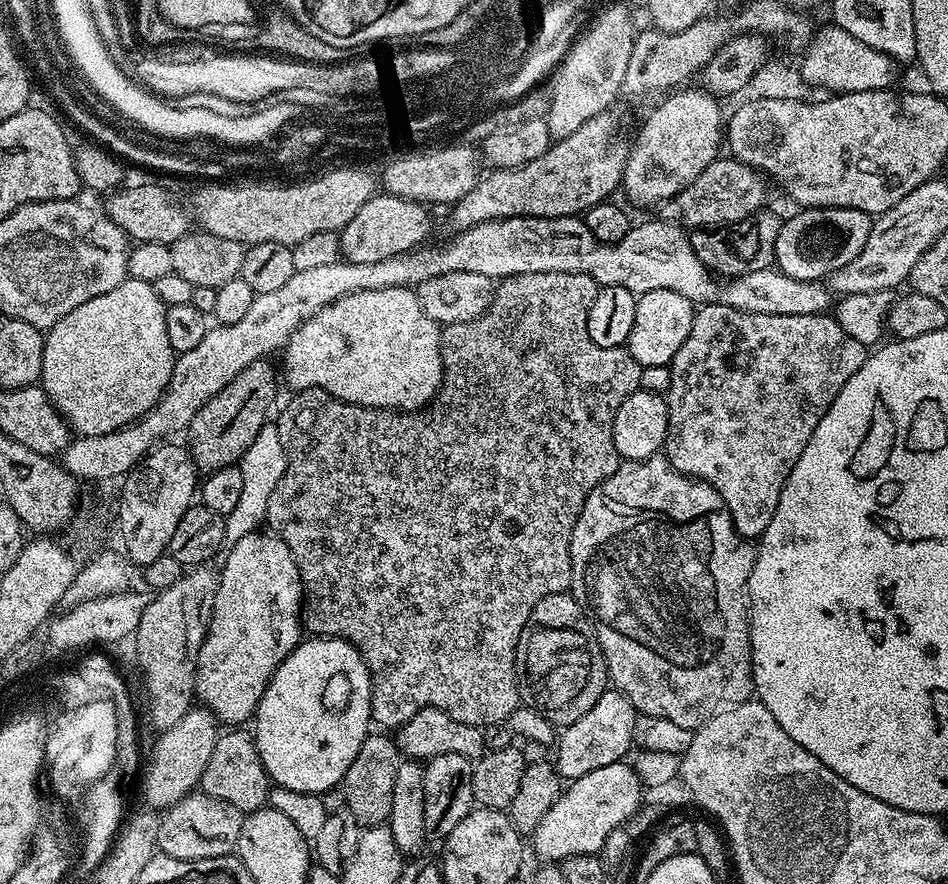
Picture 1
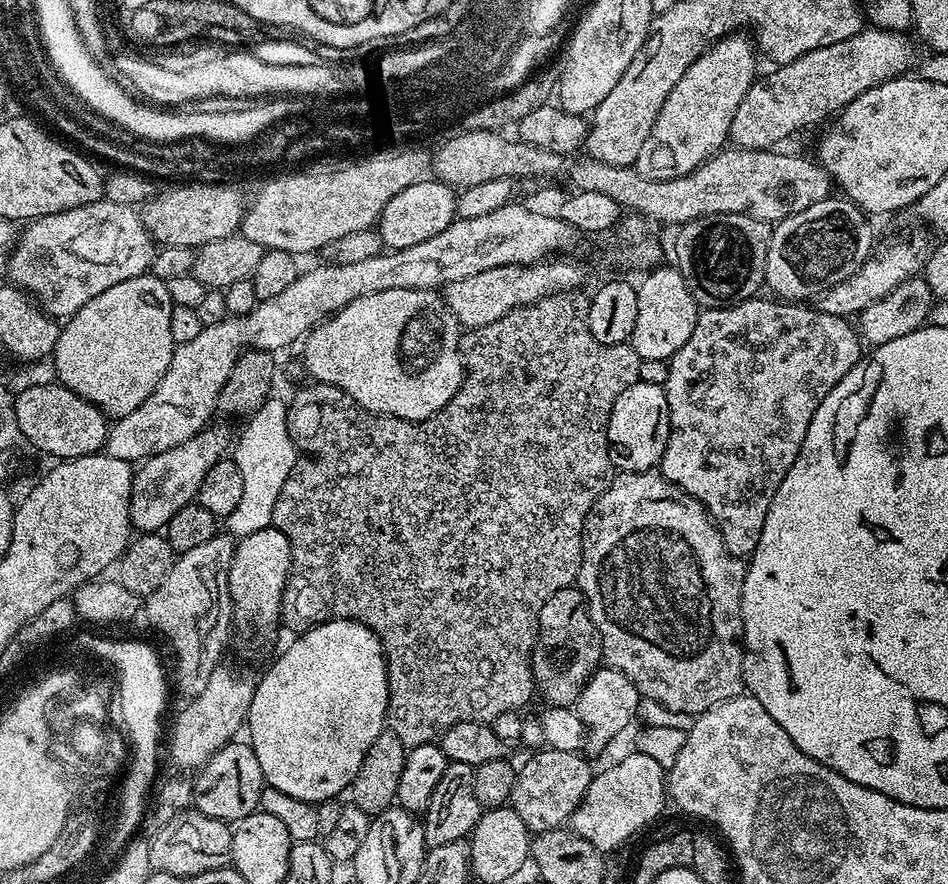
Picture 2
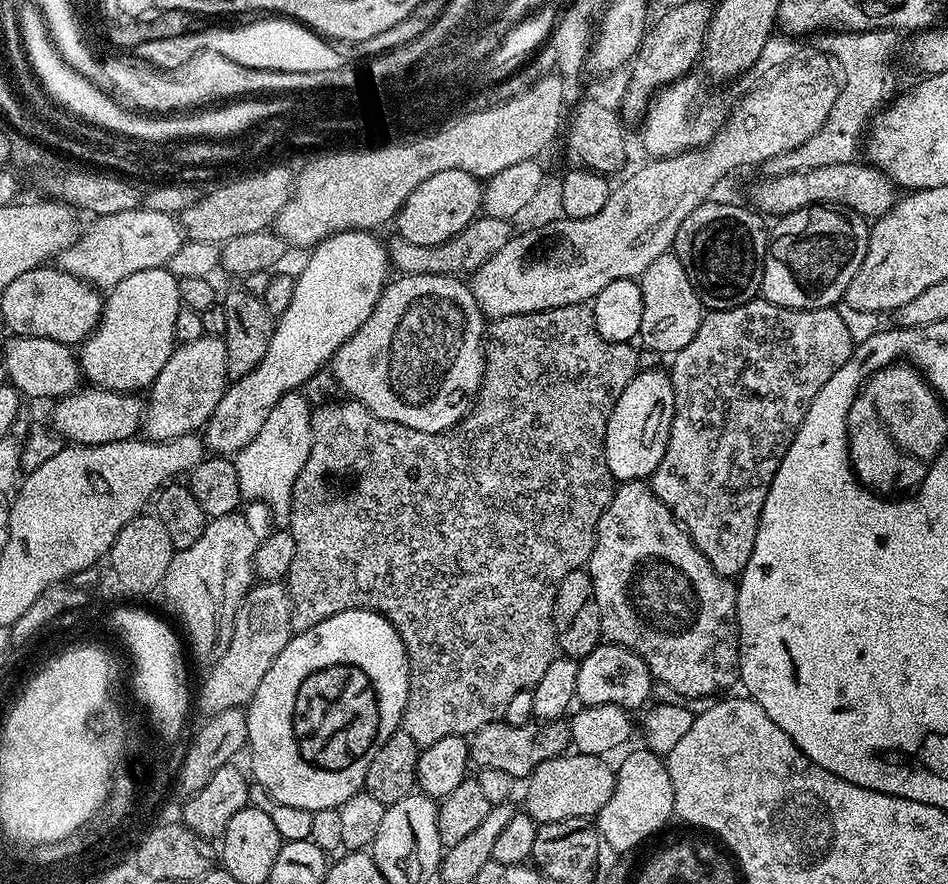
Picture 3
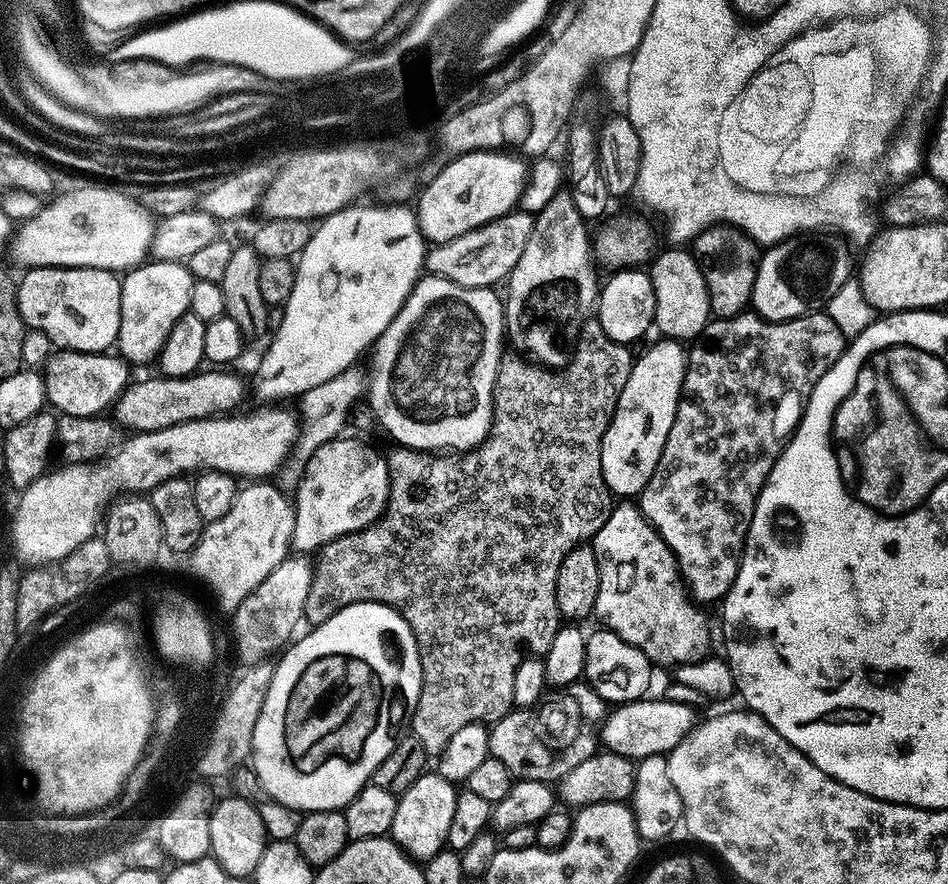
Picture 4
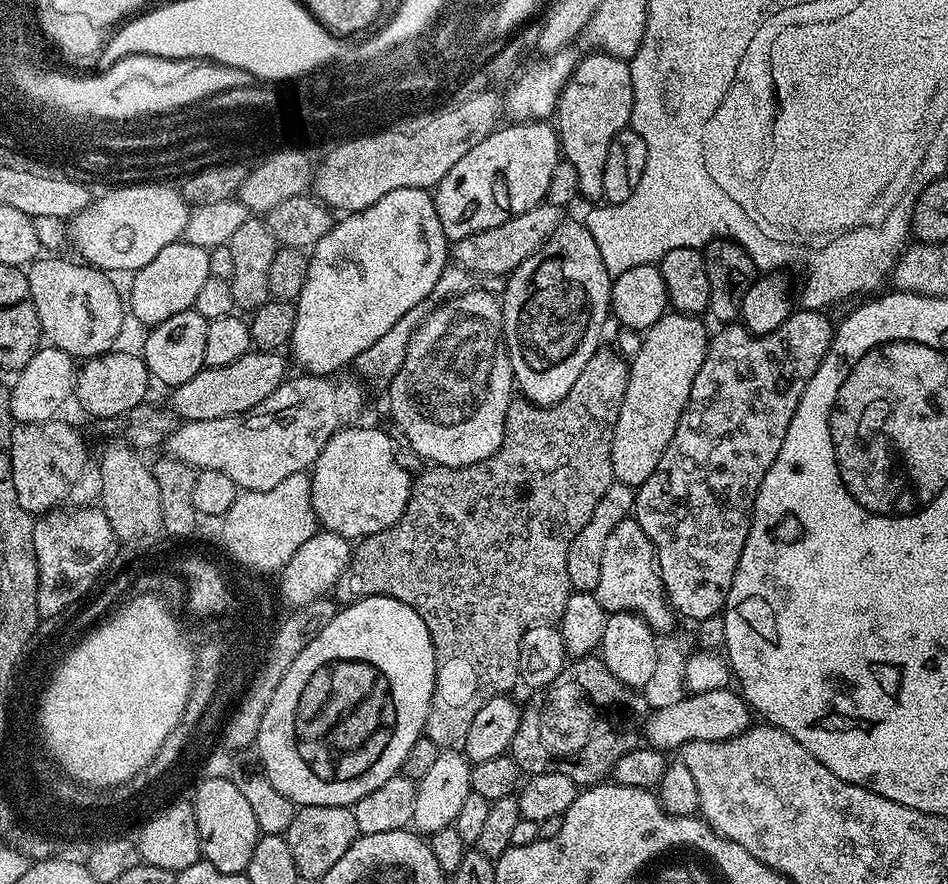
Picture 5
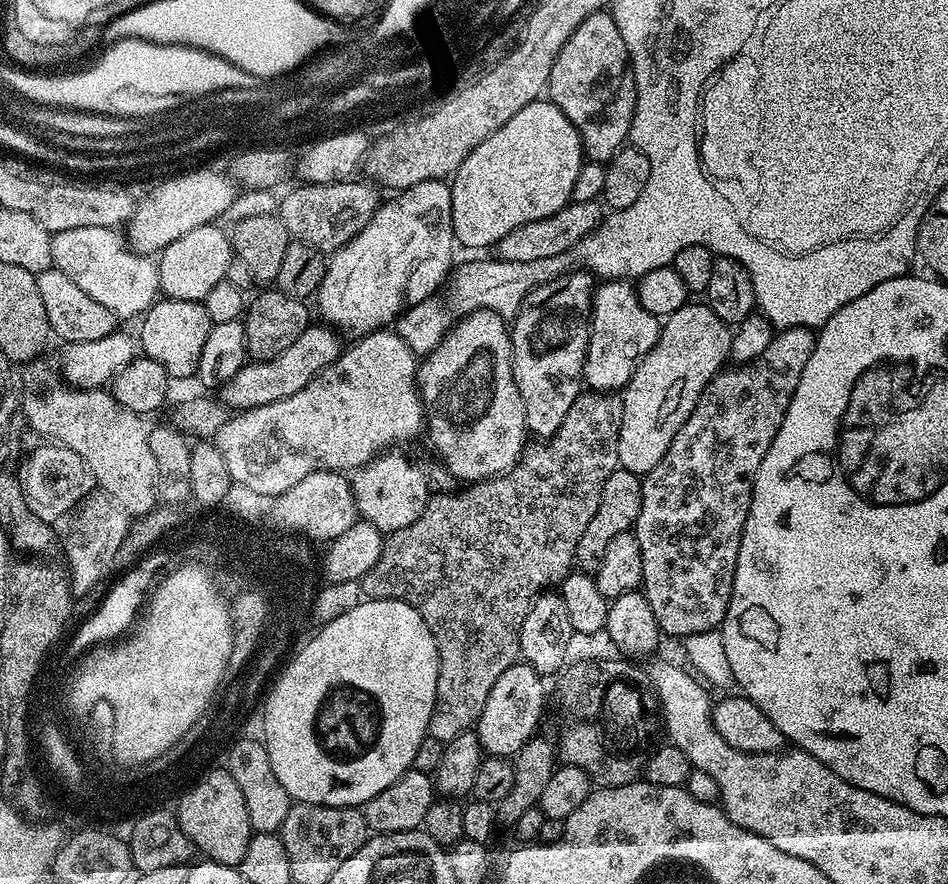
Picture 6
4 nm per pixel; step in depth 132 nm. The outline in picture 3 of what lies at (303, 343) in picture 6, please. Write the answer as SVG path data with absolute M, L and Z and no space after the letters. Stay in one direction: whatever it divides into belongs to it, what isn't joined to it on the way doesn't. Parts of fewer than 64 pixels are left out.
M84 386L69 396L61 396L51 405L52 420L50 419L50 424L64 437L65 441L71 442L73 445L98 446L106 442L133 439L141 431L145 407L145 401L139 395Z

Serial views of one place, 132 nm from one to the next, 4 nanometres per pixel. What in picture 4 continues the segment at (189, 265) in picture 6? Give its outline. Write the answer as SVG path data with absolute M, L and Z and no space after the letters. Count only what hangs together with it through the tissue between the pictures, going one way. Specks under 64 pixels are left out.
M158 259L148 263L131 269L120 282L122 314L116 344L119 355L132 366L148 364L151 360L153 363L159 357L170 330L174 330L174 322L185 316L190 306L193 278L187 263Z

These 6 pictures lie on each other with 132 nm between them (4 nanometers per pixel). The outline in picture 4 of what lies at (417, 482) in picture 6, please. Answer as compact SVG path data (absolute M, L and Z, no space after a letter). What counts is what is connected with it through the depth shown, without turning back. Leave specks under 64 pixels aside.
M335 439L318 446L310 459L303 461L302 475L295 485L294 534L292 535L291 551L296 554L315 554L340 536L351 532L360 532L369 528L384 513L388 505L388 462L376 448L363 444L360 440Z

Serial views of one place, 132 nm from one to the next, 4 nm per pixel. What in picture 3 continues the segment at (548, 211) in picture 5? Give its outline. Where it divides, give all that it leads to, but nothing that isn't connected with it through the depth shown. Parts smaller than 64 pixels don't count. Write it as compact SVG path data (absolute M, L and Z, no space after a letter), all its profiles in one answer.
M481 215L461 230L457 236L442 242L438 246L414 246L414 242L406 242L399 234L387 237L386 247L391 267L405 276L454 276L467 277L483 266L486 261L514 235L513 225L502 218Z

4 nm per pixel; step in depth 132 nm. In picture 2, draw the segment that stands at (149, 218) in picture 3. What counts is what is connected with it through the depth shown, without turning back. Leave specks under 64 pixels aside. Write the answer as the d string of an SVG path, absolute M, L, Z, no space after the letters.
M106 198L94 201L94 203L90 205L78 206L76 209L68 209L65 212L38 217L31 221L25 228L28 229L26 229L25 232L21 231L19 233L18 239L15 241L8 258L8 266L6 269L6 275L8 275L7 283L27 293L33 301L38 302L39 307L43 309L47 315L53 318L67 318L72 316L82 306L86 306L86 302L90 302L90 298L98 298L98 294L102 294L102 290L110 290L110 286L118 286L118 282L126 282L126 278L145 275L145 273L151 269L152 261L158 251L152 236L146 230L141 213L133 206L122 206L118 202L110 202Z

